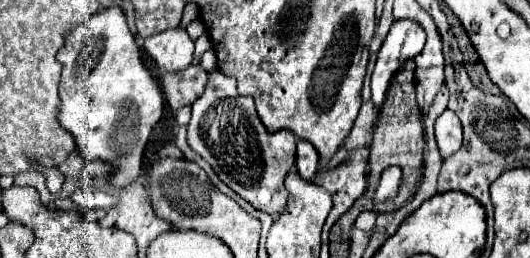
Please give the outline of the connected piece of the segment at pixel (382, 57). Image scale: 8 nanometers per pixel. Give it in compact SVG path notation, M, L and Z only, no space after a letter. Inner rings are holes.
M411 19L393 21L377 57L377 65L371 77L371 91L373 103L377 107L383 105L389 81L393 79L395 71L415 55L423 51L425 45L425 31L419 23Z

